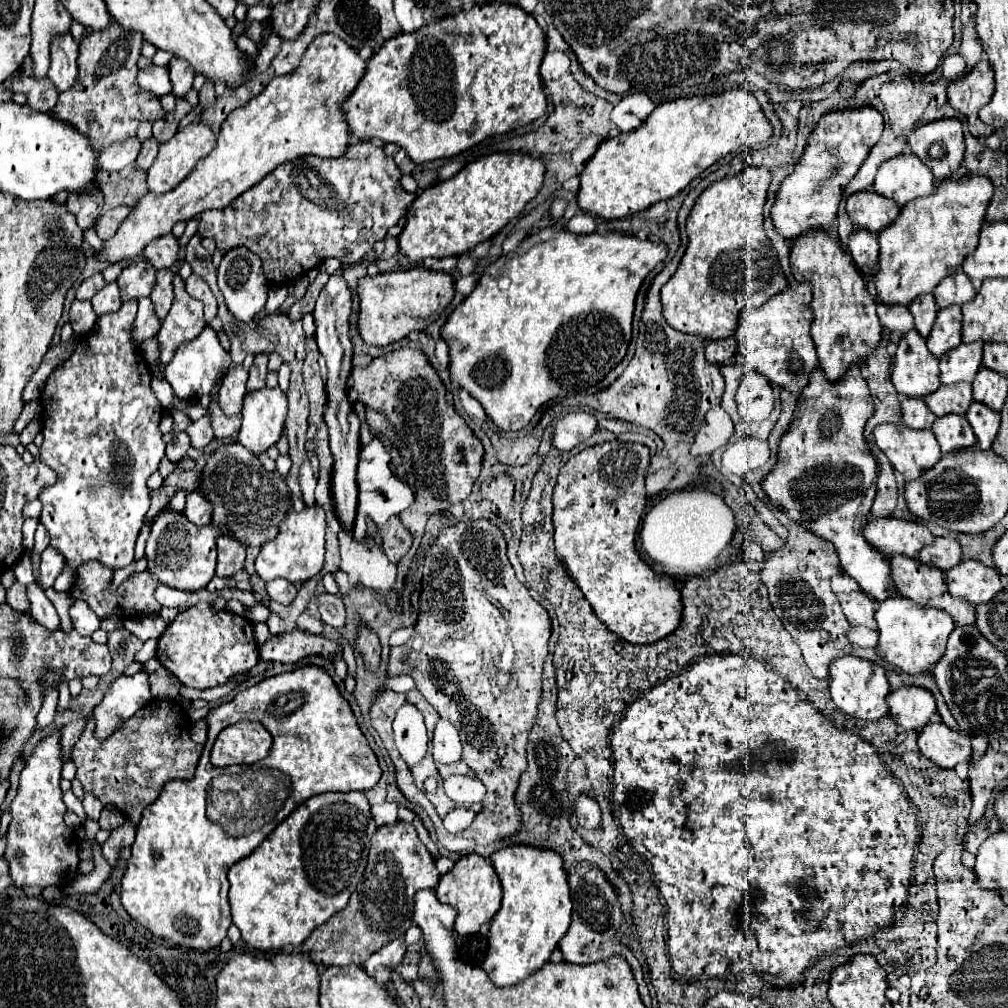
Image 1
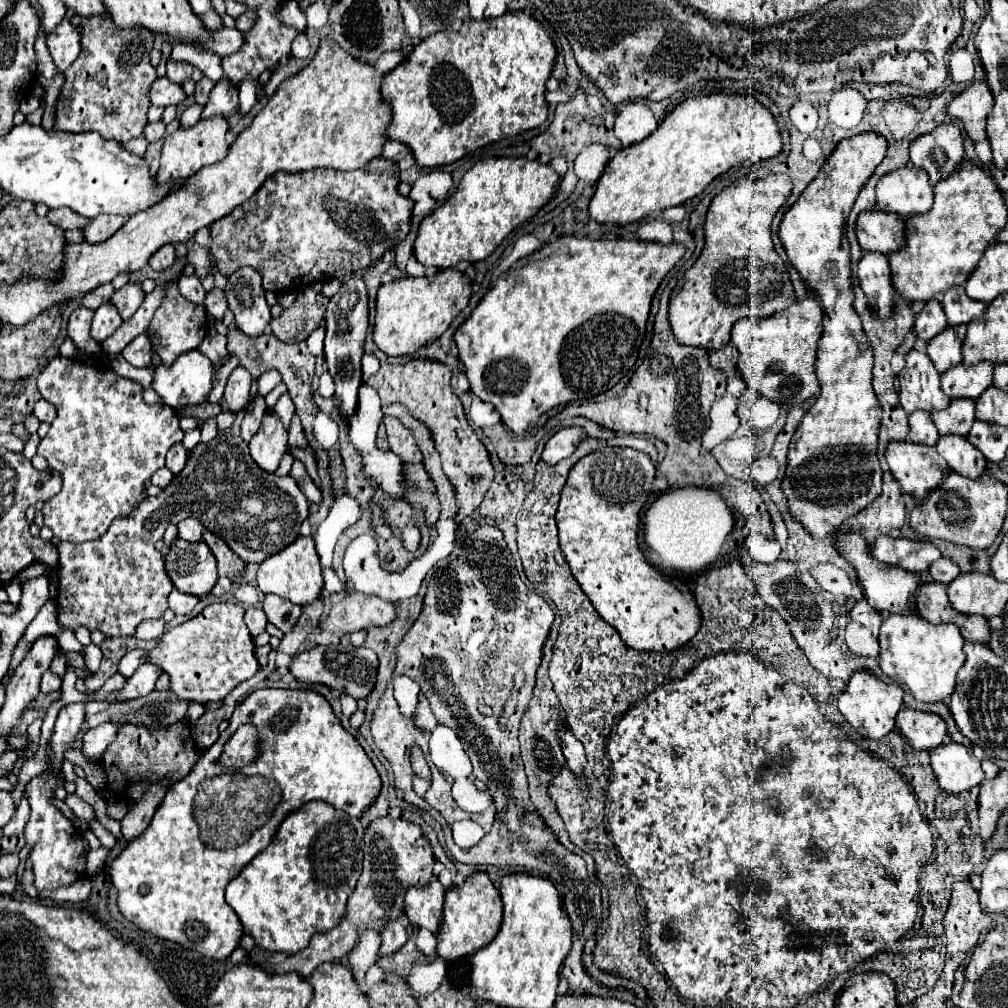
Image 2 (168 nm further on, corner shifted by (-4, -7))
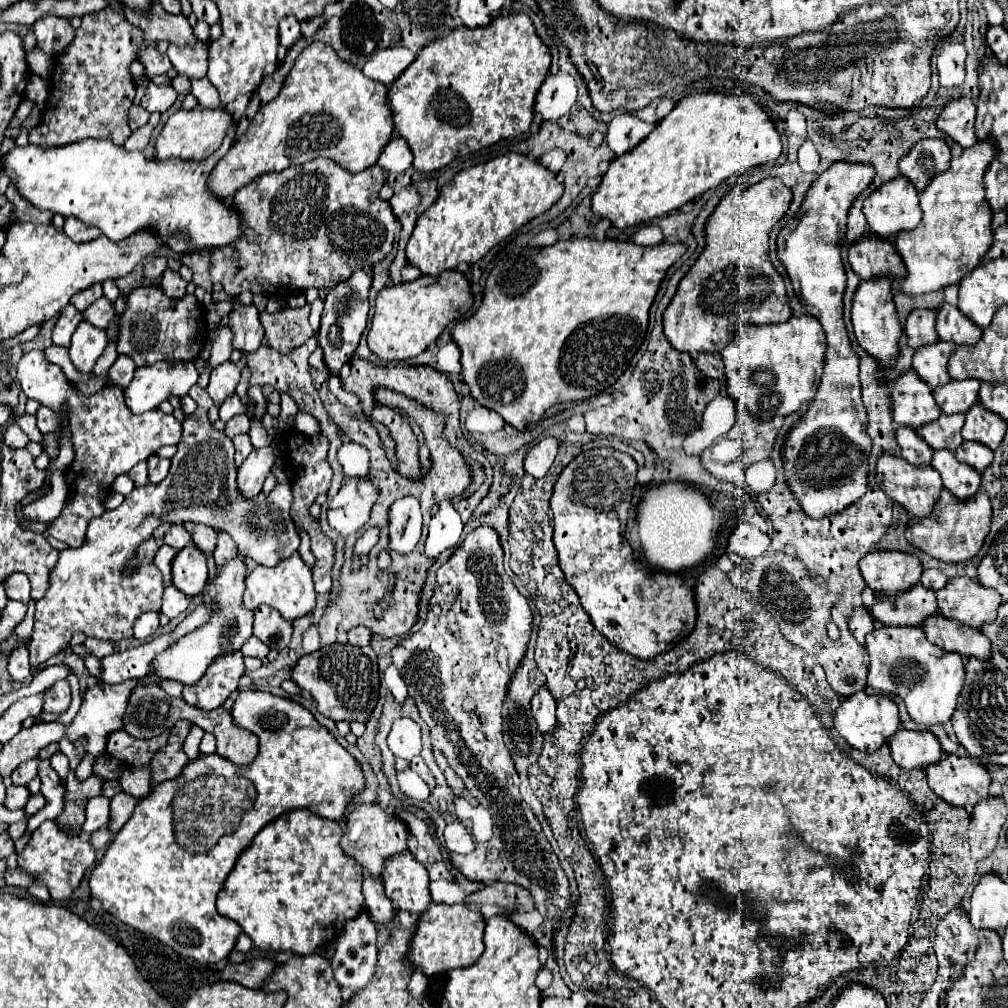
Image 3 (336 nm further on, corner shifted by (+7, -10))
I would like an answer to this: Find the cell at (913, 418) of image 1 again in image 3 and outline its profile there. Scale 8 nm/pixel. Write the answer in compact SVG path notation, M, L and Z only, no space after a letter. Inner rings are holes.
M900 427L896 431L896 437L898 437L898 445L902 449L902 457L908 463L928 465L932 461L932 449L928 449L928 445L924 445L924 441L920 441L920 435L916 433L916 429Z

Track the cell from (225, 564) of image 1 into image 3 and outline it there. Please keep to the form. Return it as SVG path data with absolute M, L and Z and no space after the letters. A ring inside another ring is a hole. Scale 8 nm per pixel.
M186 523L184 527L192 535L192 541L198 545L198 549L202 549L206 557L210 557L214 553L214 549L216 549L216 533L212 529L208 529L206 525Z

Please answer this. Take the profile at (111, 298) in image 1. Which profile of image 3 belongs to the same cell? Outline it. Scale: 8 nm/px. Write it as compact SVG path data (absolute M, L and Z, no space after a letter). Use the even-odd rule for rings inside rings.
M84 321L76 327L70 345L70 359L74 367L82 373L92 371L96 359L102 355L108 337L104 337L104 329L96 329L94 325L86 325Z

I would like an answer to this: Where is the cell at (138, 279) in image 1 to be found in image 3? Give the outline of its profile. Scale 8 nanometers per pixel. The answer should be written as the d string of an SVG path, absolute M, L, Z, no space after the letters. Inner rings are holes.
M100 297L92 307L88 307L84 313L84 321L96 325L96 327L108 327L112 323L112 317L116 317L114 305L112 301L108 301L106 297Z

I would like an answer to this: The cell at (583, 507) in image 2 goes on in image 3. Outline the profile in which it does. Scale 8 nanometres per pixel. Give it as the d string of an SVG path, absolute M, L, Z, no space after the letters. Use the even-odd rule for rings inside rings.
M590 449L574 457L560 473L554 493L550 497L554 547L558 551L560 569L566 581L578 593L584 611L590 615L594 627L610 641L610 645L630 653L638 659L652 659L684 637L688 637L696 623L694 591L680 575L648 569L648 565L632 557L632 547L624 539L628 513L632 509L632 489L636 487L636 461L616 449Z

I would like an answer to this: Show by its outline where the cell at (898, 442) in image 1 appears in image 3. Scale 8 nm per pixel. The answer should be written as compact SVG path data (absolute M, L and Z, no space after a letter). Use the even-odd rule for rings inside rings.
M884 453L884 457L878 459L876 483L892 501L900 503L914 517L928 517L932 513L932 505L936 503L940 489L942 489L942 481L940 481L940 475L936 473L936 469L932 469L930 465L924 465L924 467L908 465L908 461L904 461L902 457L888 455L888 453Z

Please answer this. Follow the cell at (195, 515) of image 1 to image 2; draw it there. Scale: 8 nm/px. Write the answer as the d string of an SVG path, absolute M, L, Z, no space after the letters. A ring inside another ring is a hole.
M187 518L187 520L183 520L183 522L177 524L177 536L181 540L199 542L201 534L203 534L203 526L199 526L199 522L195 522L195 518Z

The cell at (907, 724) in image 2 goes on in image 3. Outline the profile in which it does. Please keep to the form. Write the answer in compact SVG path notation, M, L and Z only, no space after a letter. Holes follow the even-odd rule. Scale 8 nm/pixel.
M896 731L890 741L892 759L904 769L924 769L940 759L940 743L932 731Z

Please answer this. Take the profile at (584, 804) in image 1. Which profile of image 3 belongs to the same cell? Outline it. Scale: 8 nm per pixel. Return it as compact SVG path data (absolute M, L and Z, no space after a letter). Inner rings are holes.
M542 687L534 699L532 699L532 715L538 723L538 731L542 735L550 735L554 731L554 725L556 725L556 703L554 703L554 697L548 693L546 687Z

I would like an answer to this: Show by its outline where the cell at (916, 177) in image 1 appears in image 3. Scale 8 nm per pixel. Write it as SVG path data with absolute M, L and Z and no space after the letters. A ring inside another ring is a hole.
M898 175L892 181L886 181L884 185L880 185L880 189L874 189L864 199L864 215L866 215L866 221L868 221L870 233L874 233L878 237L894 239L898 231L914 229L920 223L922 209L918 205L918 191L912 185L912 181L908 181L904 175Z

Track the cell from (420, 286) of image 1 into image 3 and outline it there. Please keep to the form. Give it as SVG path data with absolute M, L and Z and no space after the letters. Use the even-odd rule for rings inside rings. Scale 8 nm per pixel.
M444 271L438 277L422 275L410 283L384 287L376 297L376 311L368 331L368 347L386 361L404 361L416 357L438 339L450 321L460 319L470 307L470 283L460 271Z

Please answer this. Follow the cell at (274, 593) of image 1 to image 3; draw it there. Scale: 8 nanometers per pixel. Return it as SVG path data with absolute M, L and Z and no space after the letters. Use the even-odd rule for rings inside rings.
M260 605L254 611L254 635L270 649L286 649L292 635L292 623L280 617L270 605Z

